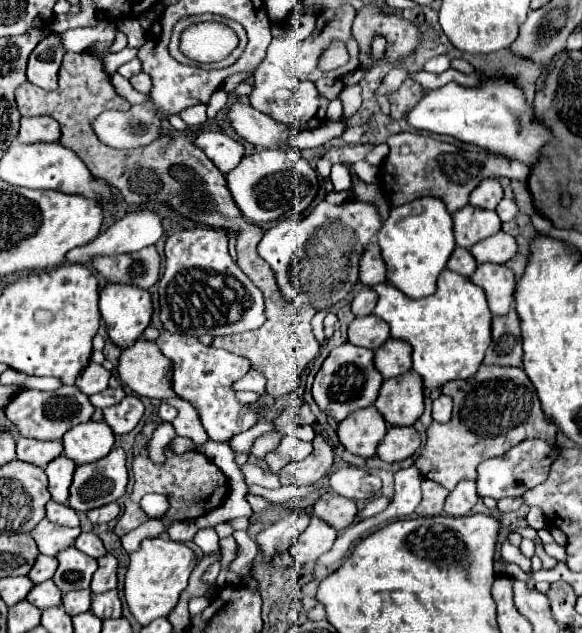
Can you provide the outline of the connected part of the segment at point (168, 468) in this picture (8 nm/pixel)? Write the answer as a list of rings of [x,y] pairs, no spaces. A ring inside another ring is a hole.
[[[165,447],[165,463],[161,463],[161,465],[157,465],[157,463],[153,463],[149,459],[147,449],[141,449],[141,453],[133,459],[131,469],[133,469],[133,475],[135,475],[135,485],[133,485],[133,493],[125,501],[123,515],[117,519],[117,523],[113,527],[113,533],[117,537],[123,537],[125,533],[139,527],[141,523],[151,521],[151,517],[147,517],[147,513],[139,505],[139,501],[141,501],[141,497],[145,493],[163,493],[165,497],[169,497],[171,507],[159,519],[165,527],[169,527],[173,521],[185,521],[185,519],[203,517],[211,509],[219,507],[221,501],[227,497],[227,487],[225,487],[227,477],[225,477],[225,473],[197,449],[191,449],[191,451],[185,451],[183,455],[177,455],[169,447]],[[215,491],[219,491],[219,501],[207,501]]]

